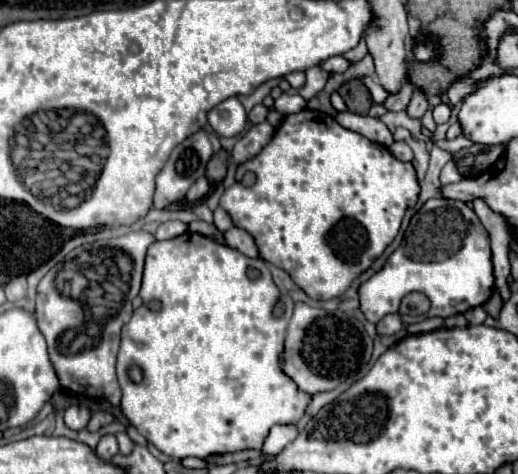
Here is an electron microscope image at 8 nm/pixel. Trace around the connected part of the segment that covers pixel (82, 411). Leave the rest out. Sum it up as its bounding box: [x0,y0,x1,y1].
[64,406,90,430]

